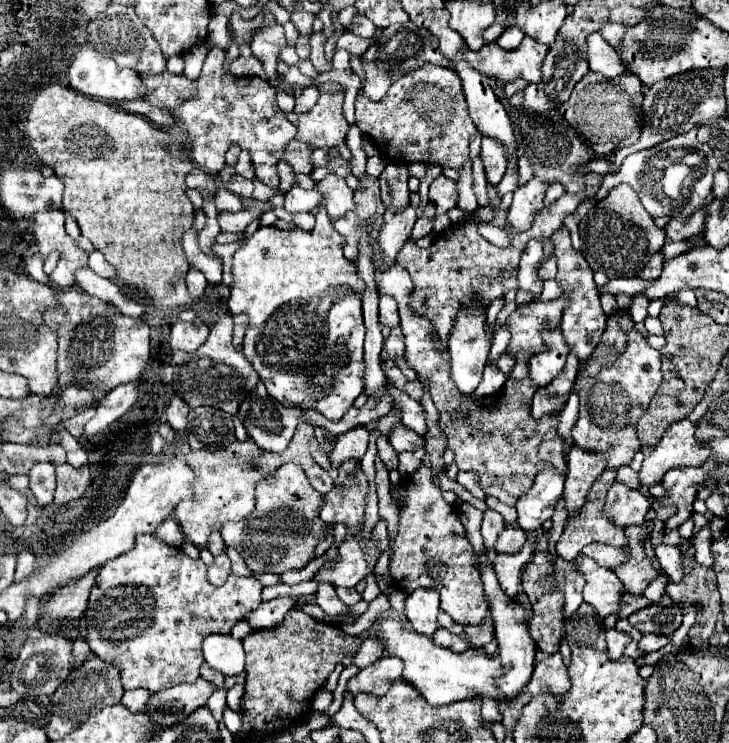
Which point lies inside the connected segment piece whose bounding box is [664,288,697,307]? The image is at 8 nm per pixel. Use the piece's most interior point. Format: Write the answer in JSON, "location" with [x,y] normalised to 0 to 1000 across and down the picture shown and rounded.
{"location":[941,398]}

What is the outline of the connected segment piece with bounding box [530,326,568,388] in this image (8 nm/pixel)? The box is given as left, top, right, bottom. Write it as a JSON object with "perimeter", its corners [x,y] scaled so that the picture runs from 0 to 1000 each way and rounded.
{"perimeter":[[[763,439],[763,444],[752,444],[752,450],[743,452],[746,460],[752,460],[752,471],[727,482],[727,509],[735,514],[738,522],[754,517],[763,509],[779,476],[779,466],[774,460],[774,452],[768,450],[768,439]]]}

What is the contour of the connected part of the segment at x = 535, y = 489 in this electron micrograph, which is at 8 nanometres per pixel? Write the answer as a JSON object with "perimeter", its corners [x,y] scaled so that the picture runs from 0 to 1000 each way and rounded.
{"perimeter":[[[746,630],[735,641],[735,649],[727,657],[727,662],[711,670],[708,703],[694,705],[694,708],[708,708],[722,716],[738,713],[746,700],[757,697],[760,678],[771,668],[771,659],[774,659],[774,638],[763,635],[760,630]]]}

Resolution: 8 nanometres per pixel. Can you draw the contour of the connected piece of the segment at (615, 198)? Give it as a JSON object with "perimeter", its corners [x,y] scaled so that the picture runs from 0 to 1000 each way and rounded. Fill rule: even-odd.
{"perimeter":[[[850,248],[834,258],[834,264],[818,275],[812,288],[804,288],[796,299],[798,342],[812,363],[826,363],[834,374],[870,374],[894,342],[914,328],[911,310],[897,304],[894,291],[878,275],[872,258],[861,248]]]}

